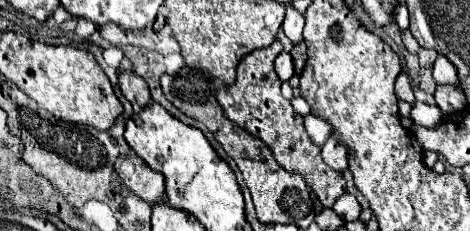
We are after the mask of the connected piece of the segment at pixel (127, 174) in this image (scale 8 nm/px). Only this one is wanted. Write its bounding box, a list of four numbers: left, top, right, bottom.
[114,150,164,204]

